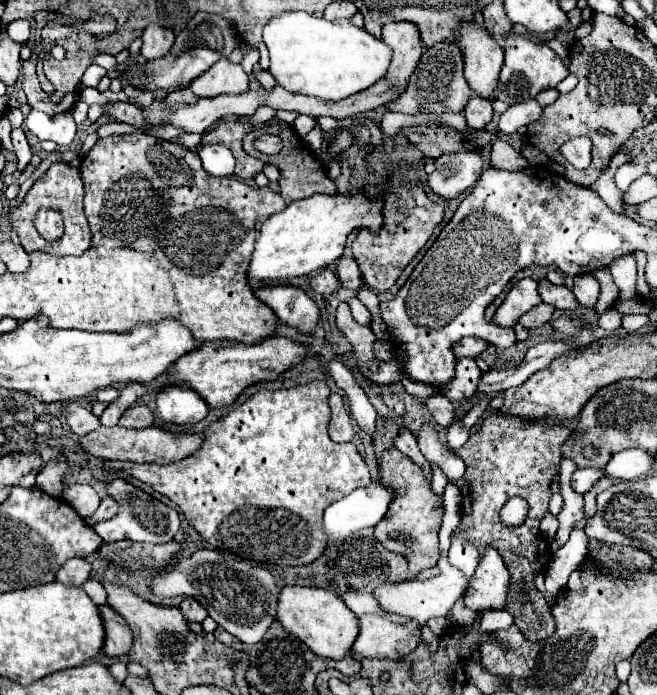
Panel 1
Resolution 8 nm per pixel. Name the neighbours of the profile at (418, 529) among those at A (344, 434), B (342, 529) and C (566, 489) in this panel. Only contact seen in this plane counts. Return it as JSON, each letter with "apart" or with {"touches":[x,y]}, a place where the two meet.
{"A":"apart","B":{"touches":[389,503]},"C":"apart"}

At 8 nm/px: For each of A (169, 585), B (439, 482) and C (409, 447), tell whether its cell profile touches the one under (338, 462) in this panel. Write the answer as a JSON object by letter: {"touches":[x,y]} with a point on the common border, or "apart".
{"A":{"touches":[218,549]},"B":"apart","C":"apart"}

